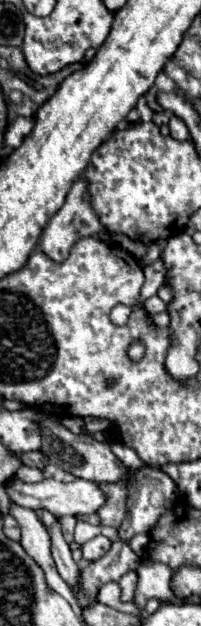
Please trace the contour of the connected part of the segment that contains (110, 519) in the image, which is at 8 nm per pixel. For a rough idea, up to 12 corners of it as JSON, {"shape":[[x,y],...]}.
{"shape":[[128,480],[98,484],[106,496],[98,518],[118,528],[126,518]]}

